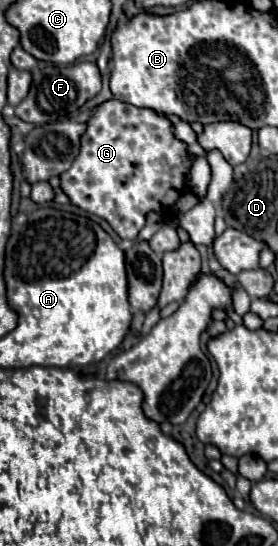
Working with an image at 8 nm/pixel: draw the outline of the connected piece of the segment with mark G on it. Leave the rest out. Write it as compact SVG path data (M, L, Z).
M107 100L89 120L79 158L75 158L71 170L61 174L61 188L75 206L105 218L121 238L135 238L145 224L147 212L171 212L173 202L185 188L185 176L191 162L193 160L187 156L187 146L173 138L173 128L167 118L147 108L137 108L119 100Z

